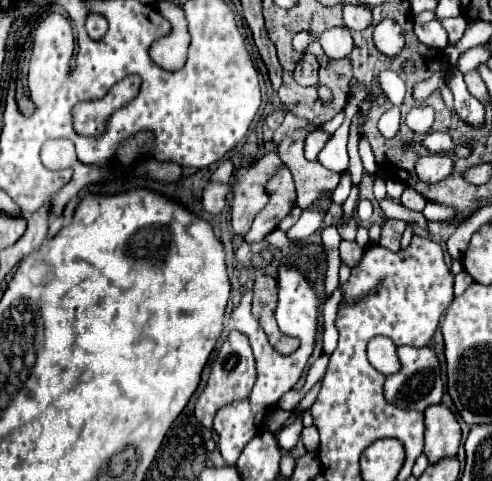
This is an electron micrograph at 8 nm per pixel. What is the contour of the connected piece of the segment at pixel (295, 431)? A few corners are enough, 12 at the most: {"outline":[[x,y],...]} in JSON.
{"outline":[[293,408],[297,421],[277,434],[279,446],[291,452],[303,429],[303,412]]}

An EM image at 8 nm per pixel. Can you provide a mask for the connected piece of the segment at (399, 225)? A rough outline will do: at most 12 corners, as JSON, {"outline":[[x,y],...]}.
{"outline":[[391,220],[381,230],[381,246],[400,250],[406,229],[403,220]]}

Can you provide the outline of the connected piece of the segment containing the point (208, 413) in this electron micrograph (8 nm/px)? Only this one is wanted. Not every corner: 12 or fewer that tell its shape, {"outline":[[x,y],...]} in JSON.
{"outline":[[245,334],[221,346],[195,416],[213,426],[219,408],[247,400],[255,360]]}

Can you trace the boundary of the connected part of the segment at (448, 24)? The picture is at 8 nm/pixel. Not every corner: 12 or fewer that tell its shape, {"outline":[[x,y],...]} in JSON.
{"outline":[[463,16],[439,20],[449,44],[463,38],[467,22]]}

